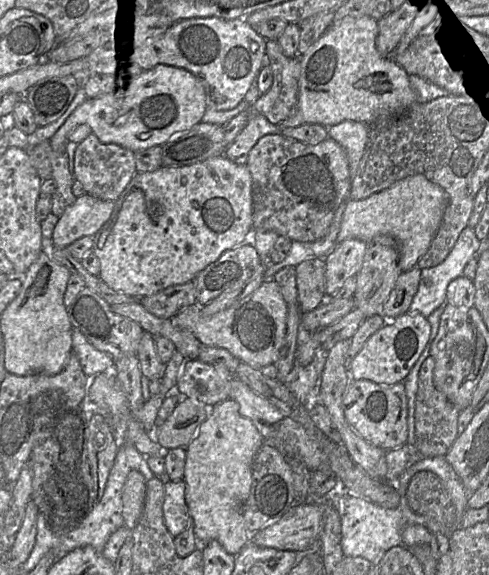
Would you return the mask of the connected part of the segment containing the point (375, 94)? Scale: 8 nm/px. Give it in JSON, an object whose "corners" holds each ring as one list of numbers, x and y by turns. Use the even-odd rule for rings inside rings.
{"corners":[[346,17,338,22,332,23,332,25,321,35,321,37,313,43,308,50,298,56,300,61,300,76,298,79,298,101,295,111,285,120,278,124,280,128,296,127,302,124,320,124,326,128,336,125,345,120,354,120,364,123,366,125,372,125,373,123,381,120,396,117,406,111,411,105,417,102,417,94,412,89,409,75,407,72,396,63,393,58,382,56,376,48,376,38,378,35,378,21,371,17]]}

